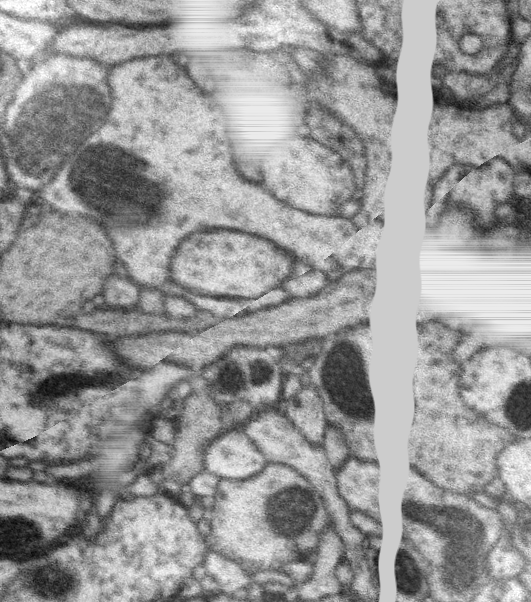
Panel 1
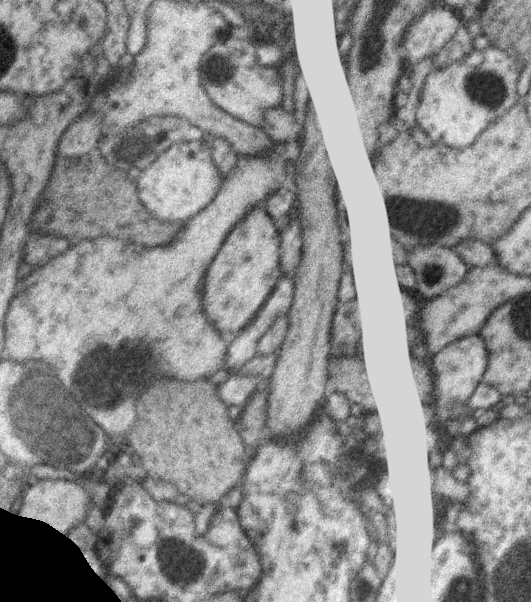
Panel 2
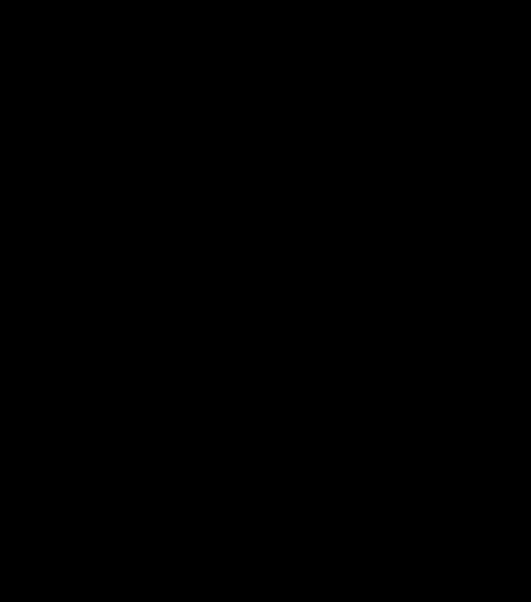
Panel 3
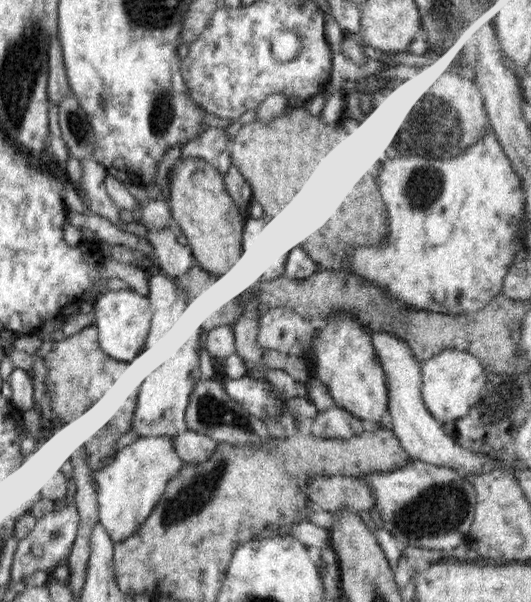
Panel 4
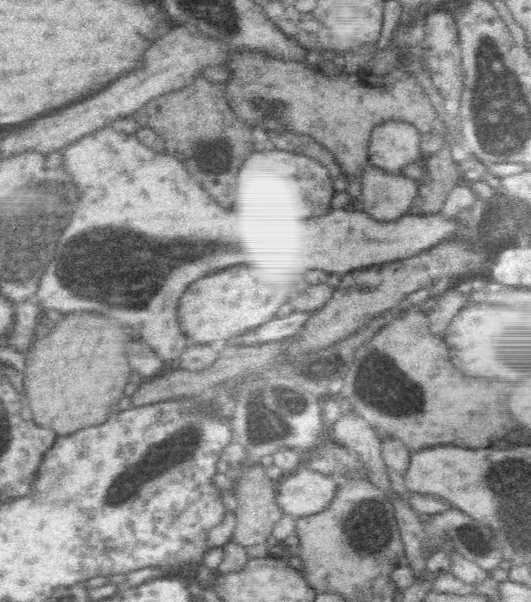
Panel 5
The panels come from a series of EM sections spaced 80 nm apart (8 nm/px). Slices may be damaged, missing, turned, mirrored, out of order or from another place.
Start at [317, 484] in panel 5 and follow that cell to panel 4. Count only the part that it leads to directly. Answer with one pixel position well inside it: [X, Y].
[122, 318]

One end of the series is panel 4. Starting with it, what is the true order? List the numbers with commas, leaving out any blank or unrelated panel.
4, 2, 1, 5

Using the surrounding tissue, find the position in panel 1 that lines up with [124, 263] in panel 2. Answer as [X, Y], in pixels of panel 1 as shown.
[209, 148]

